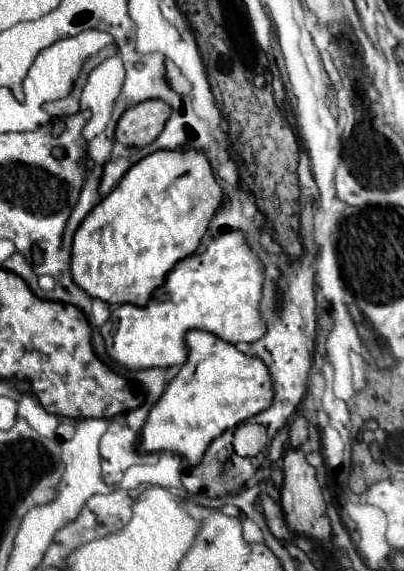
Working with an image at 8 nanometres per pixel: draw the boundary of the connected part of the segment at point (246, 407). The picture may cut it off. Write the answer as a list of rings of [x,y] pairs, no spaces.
[[[205,331],[185,335],[187,361],[181,371],[167,383],[159,401],[151,407],[149,417],[139,433],[139,453],[169,451],[197,465],[213,439],[223,431],[237,427],[241,421],[261,413],[273,401],[269,371],[257,357],[239,353],[235,345],[221,341]]]

